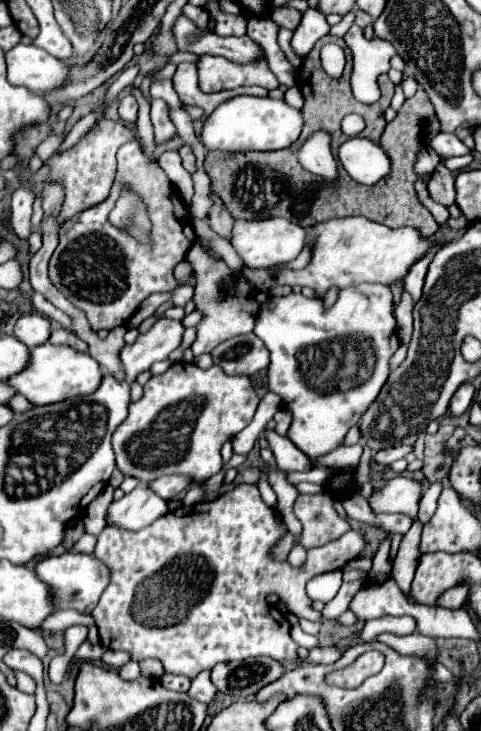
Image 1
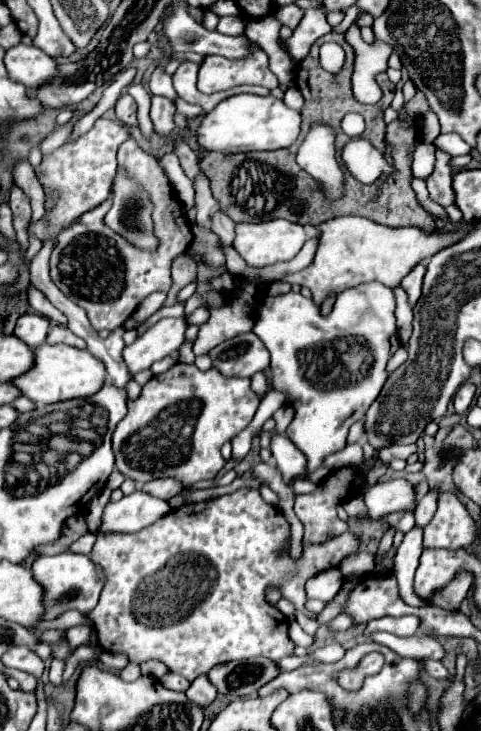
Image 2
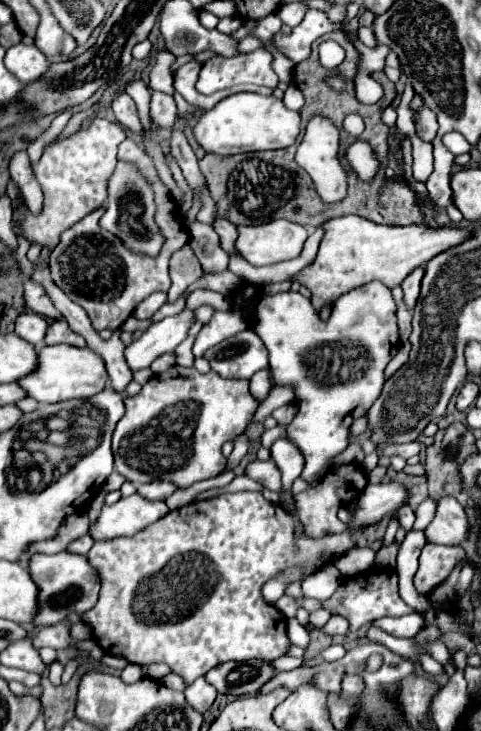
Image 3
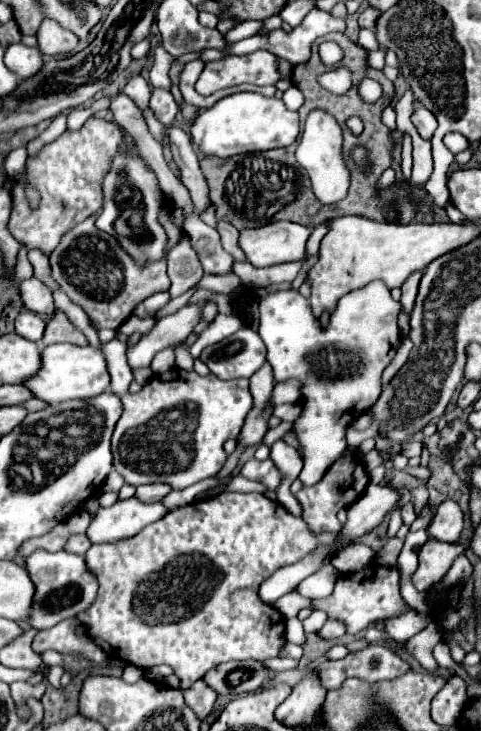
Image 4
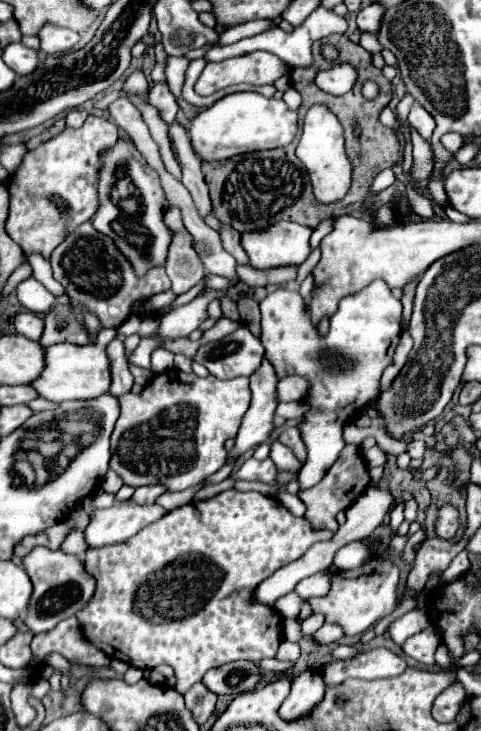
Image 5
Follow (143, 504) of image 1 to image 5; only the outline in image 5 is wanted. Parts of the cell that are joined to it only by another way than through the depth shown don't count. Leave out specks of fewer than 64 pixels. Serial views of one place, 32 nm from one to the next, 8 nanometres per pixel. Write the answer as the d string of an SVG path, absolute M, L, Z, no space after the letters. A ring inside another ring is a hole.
M126 500L112 508L96 510L84 530L84 536L90 548L118 544L138 534L146 524L160 520L164 514L166 508L160 504L138 504L134 500Z

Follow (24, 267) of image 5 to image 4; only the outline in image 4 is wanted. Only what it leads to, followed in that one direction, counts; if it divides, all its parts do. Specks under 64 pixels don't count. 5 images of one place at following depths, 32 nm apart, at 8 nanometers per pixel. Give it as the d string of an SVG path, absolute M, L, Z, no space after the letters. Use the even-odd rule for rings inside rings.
M22 244L22 248L20 248L20 252L18 252L18 262L16 262L16 270L14 270L14 278L20 278L20 280L24 280L24 278L30 278L32 276L32 264L28 262L28 258L26 258L26 252L28 252L28 248L26 248L26 244Z

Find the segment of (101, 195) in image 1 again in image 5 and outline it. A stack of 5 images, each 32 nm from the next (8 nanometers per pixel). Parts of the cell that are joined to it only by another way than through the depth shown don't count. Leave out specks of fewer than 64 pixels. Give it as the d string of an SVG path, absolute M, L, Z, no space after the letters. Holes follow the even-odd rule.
M88 116L82 128L66 128L62 134L24 156L22 166L10 178L10 216L6 232L26 254L40 252L50 258L52 250L78 224L92 218L100 202L96 200L100 182L100 152L112 148L120 138L118 126L110 120Z

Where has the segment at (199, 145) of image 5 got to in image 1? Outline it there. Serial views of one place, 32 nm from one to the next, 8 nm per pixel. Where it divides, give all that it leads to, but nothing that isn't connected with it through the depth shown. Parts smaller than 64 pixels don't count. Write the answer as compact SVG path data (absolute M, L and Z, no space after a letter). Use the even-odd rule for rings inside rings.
M236 96L220 104L204 122L202 144L208 150L246 152L246 150L282 150L292 146L304 126L302 112L288 106L284 100L266 96Z

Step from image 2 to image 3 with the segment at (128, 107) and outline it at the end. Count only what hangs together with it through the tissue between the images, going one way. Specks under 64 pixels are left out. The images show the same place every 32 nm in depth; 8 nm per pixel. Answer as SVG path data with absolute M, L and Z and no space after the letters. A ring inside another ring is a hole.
M120 92L120 94L118 94L118 98L116 98L114 104L112 104L112 110L114 110L116 120L118 120L124 128L128 128L128 130L132 130L132 132L142 132L142 124L140 124L140 120L138 120L136 104L134 104L134 100L132 100L126 92Z

